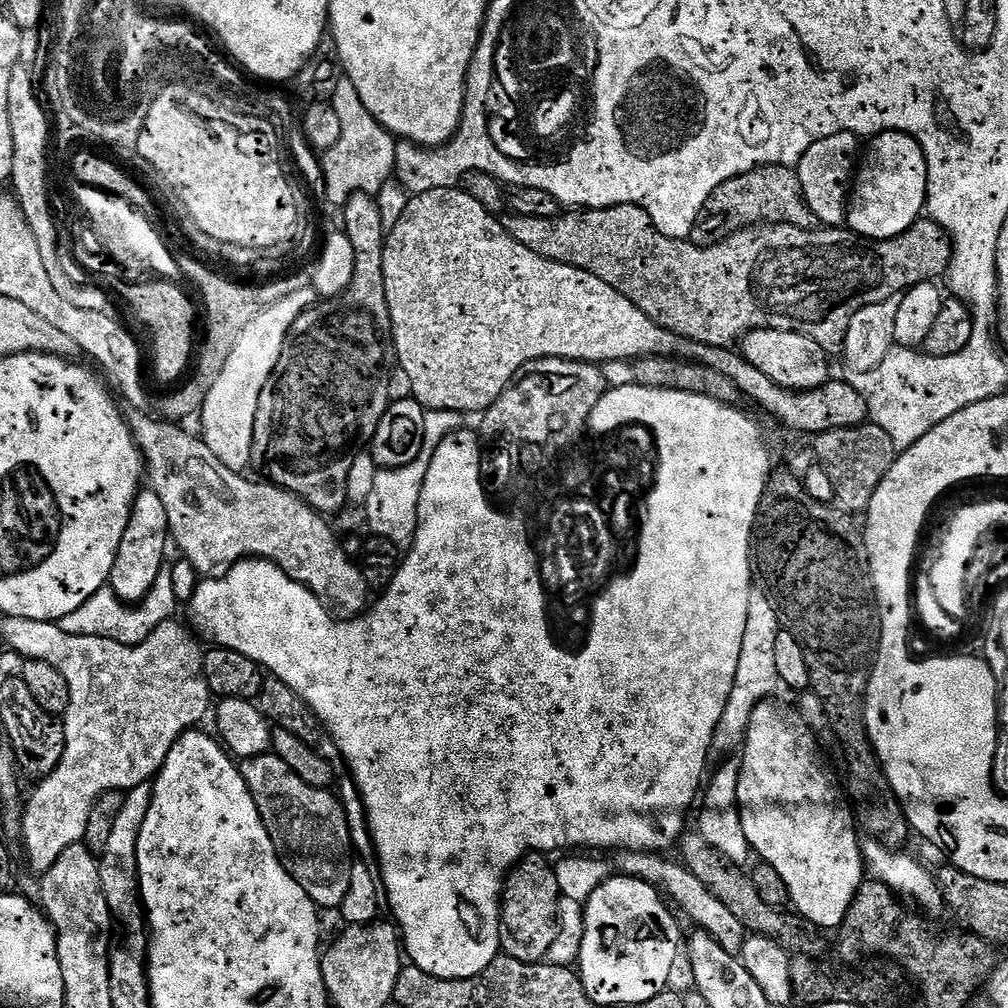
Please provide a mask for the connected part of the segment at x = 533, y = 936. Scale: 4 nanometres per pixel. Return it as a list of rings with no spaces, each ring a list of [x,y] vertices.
[[[529,854],[504,881],[500,910],[500,947],[503,955],[527,964],[541,963],[560,929],[560,901],[555,867],[544,854]]]

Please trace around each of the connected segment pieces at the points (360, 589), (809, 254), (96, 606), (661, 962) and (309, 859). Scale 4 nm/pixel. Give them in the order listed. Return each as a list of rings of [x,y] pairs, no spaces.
[[[132,410],[126,419],[136,445],[146,465],[146,480],[150,490],[162,498],[162,506],[166,506],[166,518],[171,539],[180,547],[179,555],[196,567],[197,573],[216,574],[227,570],[239,560],[259,558],[273,560],[291,580],[297,580],[306,586],[321,600],[341,608],[344,614],[360,614],[369,607],[370,589],[364,581],[357,561],[350,559],[344,552],[343,543],[332,533],[325,517],[299,496],[287,492],[279,484],[263,482],[255,484],[247,480],[247,475],[230,470],[214,458],[214,450],[206,446],[199,435],[191,436],[183,432],[183,427],[163,419],[151,420],[144,410]]]
[[[619,204],[613,208],[590,208],[587,210],[568,210],[563,214],[555,216],[553,220],[550,218],[526,218],[525,216],[518,216],[515,214],[508,214],[503,217],[503,226],[510,234],[510,238],[514,238],[514,242],[522,242],[522,246],[526,246],[526,250],[534,250],[534,254],[538,254],[542,258],[547,260],[553,260],[554,262],[562,262],[566,266],[574,266],[578,270],[586,270],[586,274],[594,274],[594,278],[602,278],[602,282],[606,282],[606,286],[614,286],[614,290],[618,290],[618,294],[626,294],[626,298],[630,298],[630,302],[634,302],[634,306],[638,306],[638,310],[642,310],[642,314],[646,314],[646,318],[650,318],[654,322],[658,322],[660,328],[670,330],[674,334],[678,334],[686,338],[687,340],[694,340],[696,342],[702,342],[708,346],[714,346],[715,348],[732,348],[747,332],[753,332],[754,330],[762,330],[763,328],[769,328],[770,330],[790,330],[791,332],[797,332],[803,336],[809,336],[814,338],[814,342],[818,342],[818,346],[822,346],[822,350],[829,354],[840,354],[844,351],[844,343],[846,342],[846,330],[850,330],[850,318],[854,318],[854,314],[858,314],[858,310],[862,310],[866,306],[874,306],[878,302],[882,302],[886,298],[891,296],[900,296],[901,294],[908,291],[908,289],[915,286],[915,284],[922,284],[925,282],[936,282],[947,273],[950,262],[952,261],[952,239],[948,237],[948,233],[931,218],[921,218],[907,228],[901,236],[895,236],[889,240],[871,240],[865,236],[858,236],[855,232],[849,230],[847,227],[841,226],[839,228],[829,228],[827,226],[816,226],[813,228],[799,228],[793,224],[761,224],[759,226],[745,226],[739,230],[733,231],[726,240],[718,240],[708,248],[702,248],[698,244],[692,243],[691,239],[686,240],[672,240],[666,234],[662,234],[654,226],[654,222],[650,218],[650,214],[646,214],[646,210],[642,210],[638,206],[633,204]]]
[[[165,562],[158,574],[158,582],[146,594],[146,598],[133,606],[119,600],[111,590],[105,586],[99,588],[87,602],[78,606],[74,614],[66,614],[66,618],[59,620],[59,626],[66,630],[66,634],[78,634],[79,636],[97,636],[98,638],[110,638],[123,644],[141,644],[162,622],[173,619],[177,614],[178,601],[174,594],[174,578],[172,577],[172,564]]]
[[[613,874],[606,882],[602,882],[602,886],[598,886],[598,890],[594,890],[594,894],[590,894],[588,903],[584,905],[584,933],[582,934],[582,950],[578,961],[578,975],[585,994],[597,1006],[604,1006],[604,1004],[632,1004],[632,1006],[639,1006],[642,1002],[654,998],[659,992],[665,991],[669,987],[668,979],[671,978],[672,967],[676,964],[676,951],[679,948],[681,951],[682,948],[682,940],[680,944],[680,928],[676,925],[676,920],[672,917],[671,911],[673,912],[673,909],[666,903],[665,897],[657,892],[652,885],[629,876]]]
[[[275,754],[251,756],[248,760],[240,760],[238,767],[254,798],[254,806],[258,806],[258,814],[274,842],[274,850],[282,866],[286,866],[294,882],[298,882],[298,886],[310,894],[317,909],[339,909],[340,903],[346,898],[346,890],[350,890],[350,870],[354,863],[350,826],[339,799],[329,789],[315,788],[302,782],[302,778],[298,778],[298,774],[294,774],[294,770],[290,770],[290,766],[286,766],[286,762],[282,762],[282,758]]]

